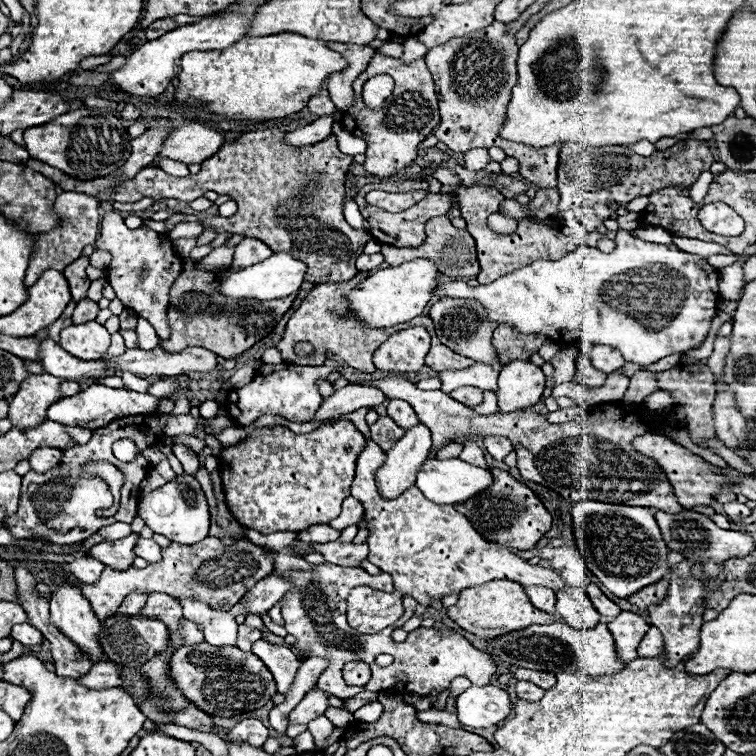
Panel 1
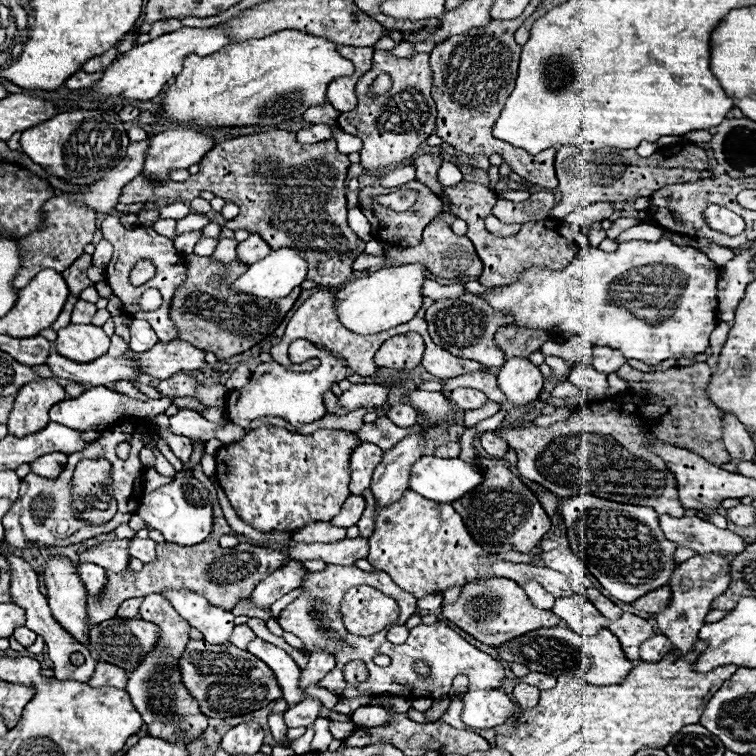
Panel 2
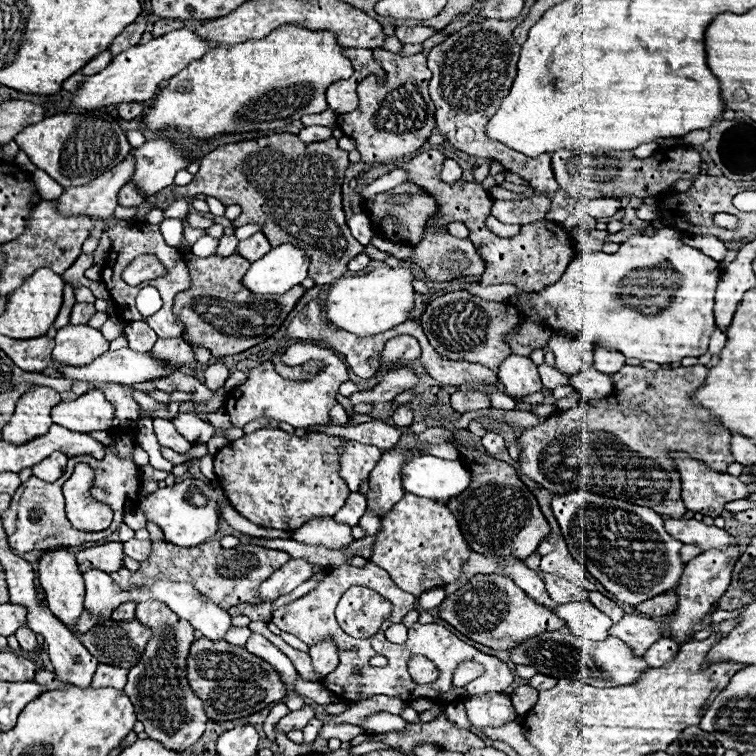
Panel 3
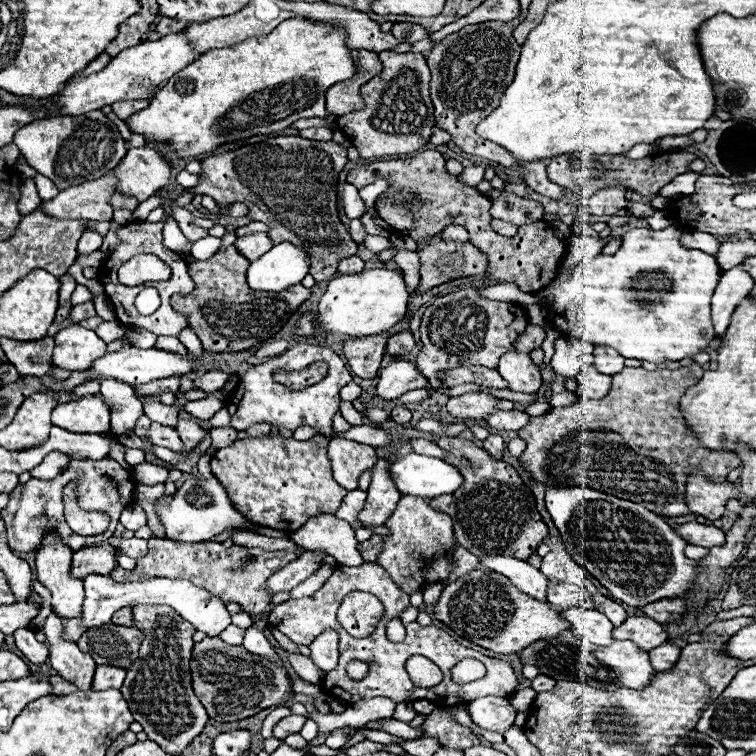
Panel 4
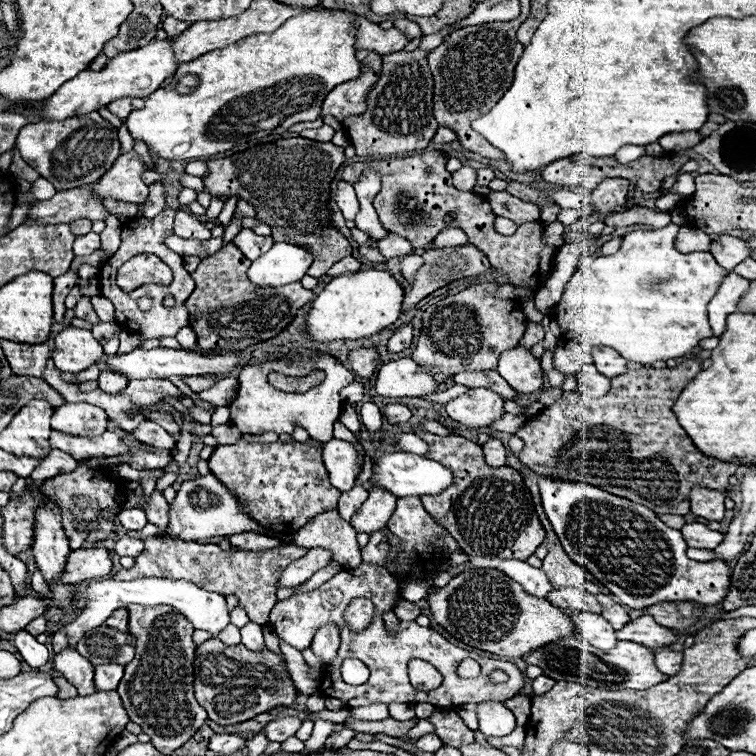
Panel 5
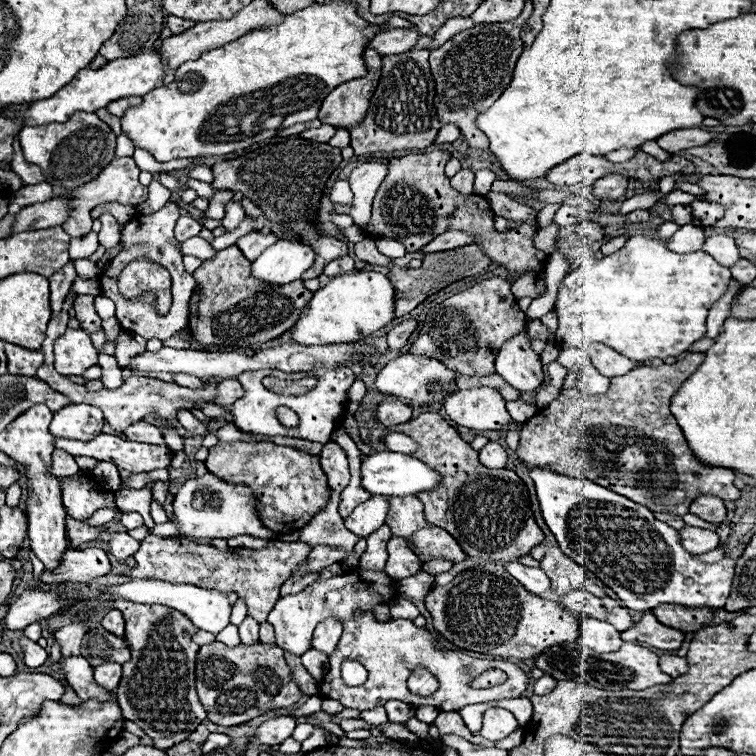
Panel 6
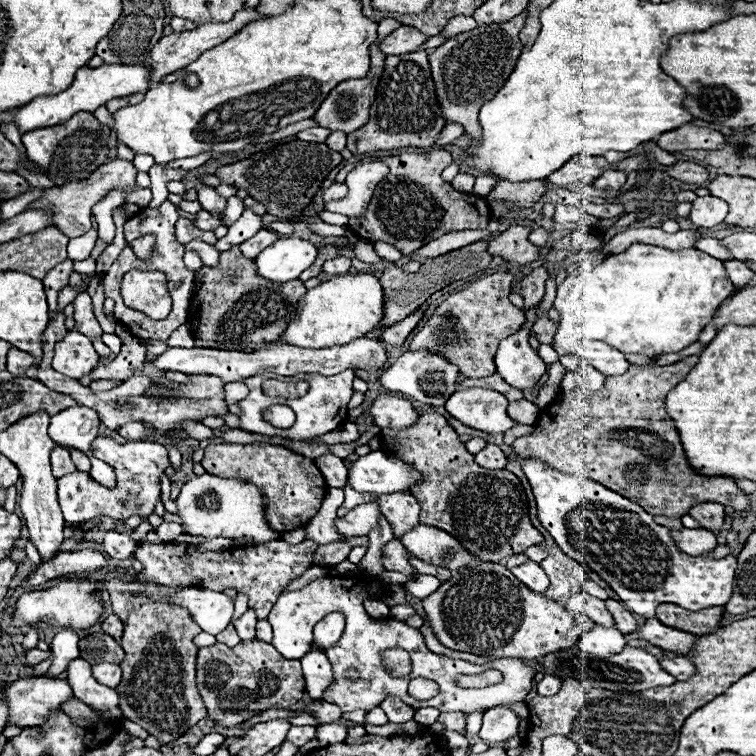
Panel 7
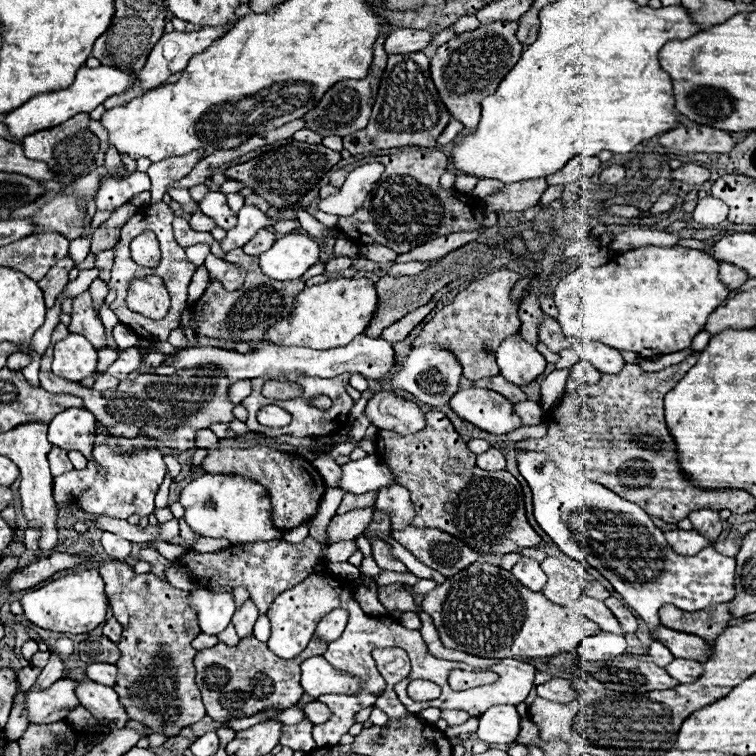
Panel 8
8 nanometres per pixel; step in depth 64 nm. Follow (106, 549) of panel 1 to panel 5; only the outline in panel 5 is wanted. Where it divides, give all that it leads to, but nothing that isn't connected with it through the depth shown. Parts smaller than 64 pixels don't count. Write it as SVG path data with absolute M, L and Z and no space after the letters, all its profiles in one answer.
M80 548L68 554L68 562L58 580L64 584L80 584L108 576L112 560L106 548Z

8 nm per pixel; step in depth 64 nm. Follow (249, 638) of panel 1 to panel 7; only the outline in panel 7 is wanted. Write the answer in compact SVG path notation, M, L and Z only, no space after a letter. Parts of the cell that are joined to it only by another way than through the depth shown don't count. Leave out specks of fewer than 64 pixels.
M230 624L224 632L220 632L216 638L218 638L218 642L222 642L222 644L226 644L226 646L230 646L230 648L242 642L242 640L238 638L238 634L236 634L236 630L234 630L234 626L232 626L232 624Z

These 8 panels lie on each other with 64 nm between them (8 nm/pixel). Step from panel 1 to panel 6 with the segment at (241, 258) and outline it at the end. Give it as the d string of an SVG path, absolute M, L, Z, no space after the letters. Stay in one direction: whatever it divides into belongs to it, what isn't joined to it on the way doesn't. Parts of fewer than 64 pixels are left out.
M252 232L252 234L244 236L244 238L240 238L240 240L236 242L236 246L242 250L242 254L244 254L248 260L256 260L256 258L262 254L262 250L266 250L266 248L268 248L270 244L274 244L274 242L278 242L278 236L274 236L274 234Z

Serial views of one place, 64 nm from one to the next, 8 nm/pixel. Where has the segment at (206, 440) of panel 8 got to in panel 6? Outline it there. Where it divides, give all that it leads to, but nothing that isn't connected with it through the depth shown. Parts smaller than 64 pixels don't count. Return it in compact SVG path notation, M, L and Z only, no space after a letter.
M182 409L178 412L177 419L182 426L192 435L204 436L207 432L207 425L199 421L190 411Z

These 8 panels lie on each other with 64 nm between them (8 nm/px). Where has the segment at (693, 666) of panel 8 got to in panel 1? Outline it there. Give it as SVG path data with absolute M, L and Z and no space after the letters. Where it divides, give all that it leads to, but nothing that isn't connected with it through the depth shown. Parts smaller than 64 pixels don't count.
M650 626L648 634L638 644L638 656L642 658L658 658L664 652L664 638L658 632L658 628Z

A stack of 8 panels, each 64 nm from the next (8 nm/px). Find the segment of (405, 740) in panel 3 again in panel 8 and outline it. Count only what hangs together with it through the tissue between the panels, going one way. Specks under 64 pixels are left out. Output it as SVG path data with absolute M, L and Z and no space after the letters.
M444 710L442 718L448 722L448 726L456 726L456 724L464 724L470 718L470 714L464 710Z

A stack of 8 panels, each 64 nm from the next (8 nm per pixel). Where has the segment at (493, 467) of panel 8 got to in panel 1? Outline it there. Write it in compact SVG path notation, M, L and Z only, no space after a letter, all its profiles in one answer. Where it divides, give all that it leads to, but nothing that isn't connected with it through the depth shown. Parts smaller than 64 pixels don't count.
M484 436L484 446L486 446L486 452L496 460L504 460L514 450L510 440L502 436Z

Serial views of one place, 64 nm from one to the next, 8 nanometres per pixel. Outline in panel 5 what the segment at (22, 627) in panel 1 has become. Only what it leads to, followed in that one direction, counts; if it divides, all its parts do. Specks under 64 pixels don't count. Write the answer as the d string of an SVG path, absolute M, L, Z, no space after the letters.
M20 630L20 632L16 634L14 644L16 644L18 652L22 654L22 658L24 658L24 662L26 662L28 666L40 668L40 666L44 666L44 664L48 662L48 656L50 656L48 648L46 648L44 644L36 642L36 638L30 636L26 630Z

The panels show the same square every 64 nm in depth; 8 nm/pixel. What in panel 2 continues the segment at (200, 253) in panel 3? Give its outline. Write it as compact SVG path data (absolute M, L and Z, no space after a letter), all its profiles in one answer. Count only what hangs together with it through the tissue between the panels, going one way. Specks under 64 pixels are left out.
M202 236L202 238L198 240L196 248L194 248L194 254L196 254L196 256L212 256L214 248L216 248L214 238L204 238L204 236Z

